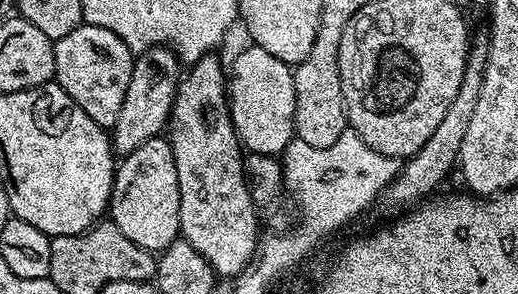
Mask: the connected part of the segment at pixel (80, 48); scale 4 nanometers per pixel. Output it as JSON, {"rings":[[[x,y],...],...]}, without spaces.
{"rings":[[[80,24],[73,34],[65,34],[65,38],[54,41],[55,75],[54,79],[63,87],[65,94],[93,118],[102,128],[112,129],[117,122],[117,114],[121,114],[121,102],[125,102],[125,90],[129,90],[129,78],[135,65],[135,56],[113,34],[113,30],[105,30],[105,26]]]}

